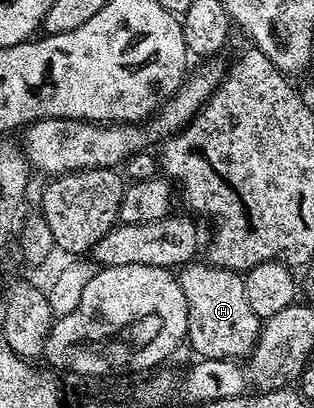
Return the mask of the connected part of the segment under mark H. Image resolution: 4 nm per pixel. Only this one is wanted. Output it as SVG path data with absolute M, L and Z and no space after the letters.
M195 260L181 267L176 277L187 300L188 346L190 344L198 353L197 357L245 359L258 342L260 320L248 305L243 275L236 270L225 270L205 261Z

